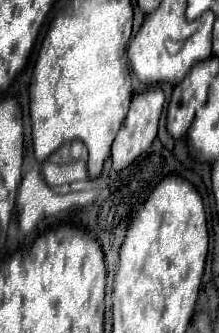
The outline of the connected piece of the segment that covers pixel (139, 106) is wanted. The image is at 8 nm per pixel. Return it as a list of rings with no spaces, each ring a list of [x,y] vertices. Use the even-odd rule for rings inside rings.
[[[160,86],[148,88],[132,98],[122,134],[112,144],[112,166],[116,170],[128,168],[140,154],[144,154],[158,132],[158,120],[164,106],[164,92]]]

